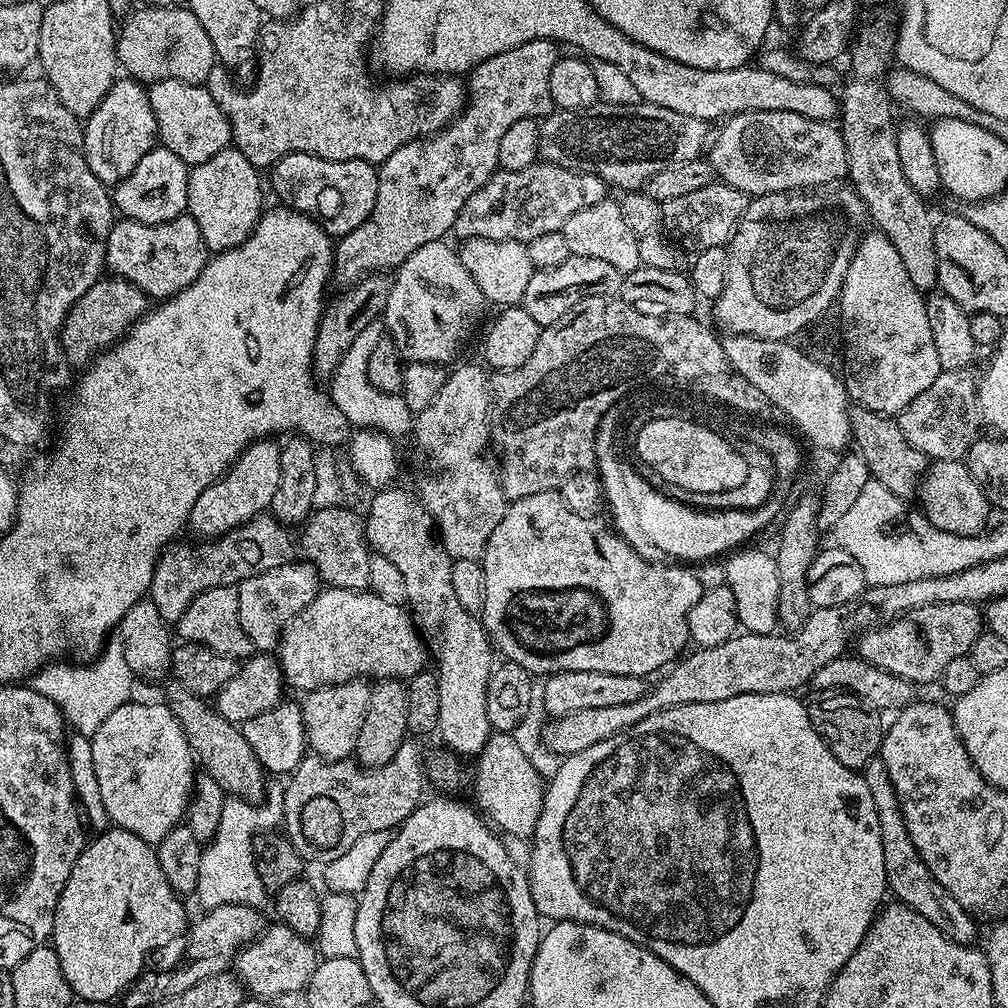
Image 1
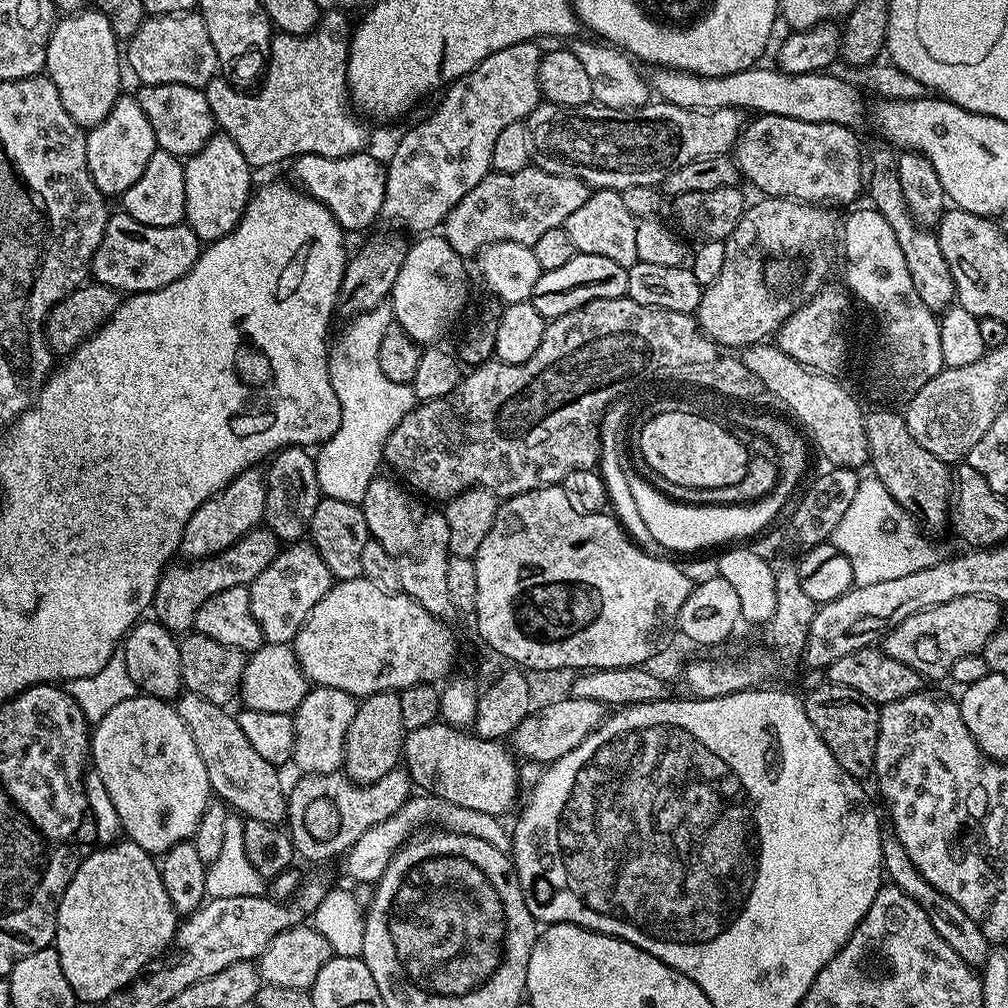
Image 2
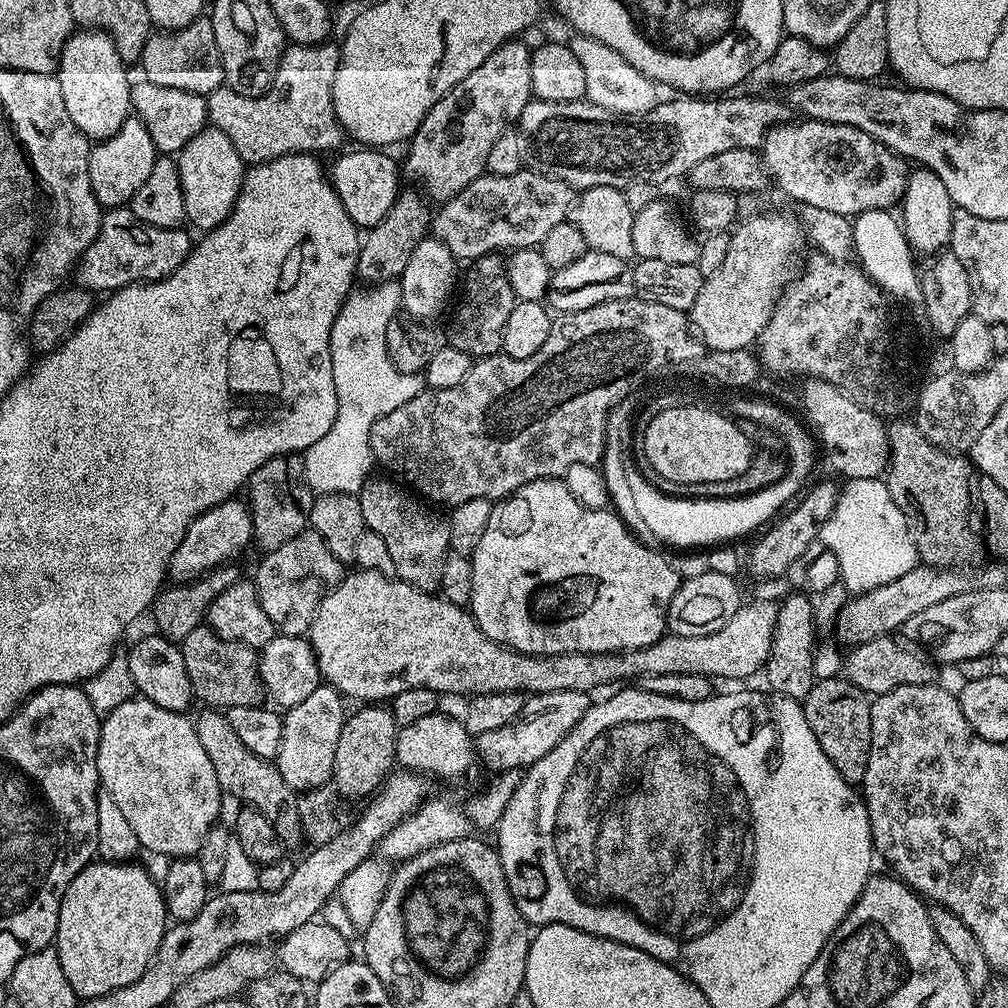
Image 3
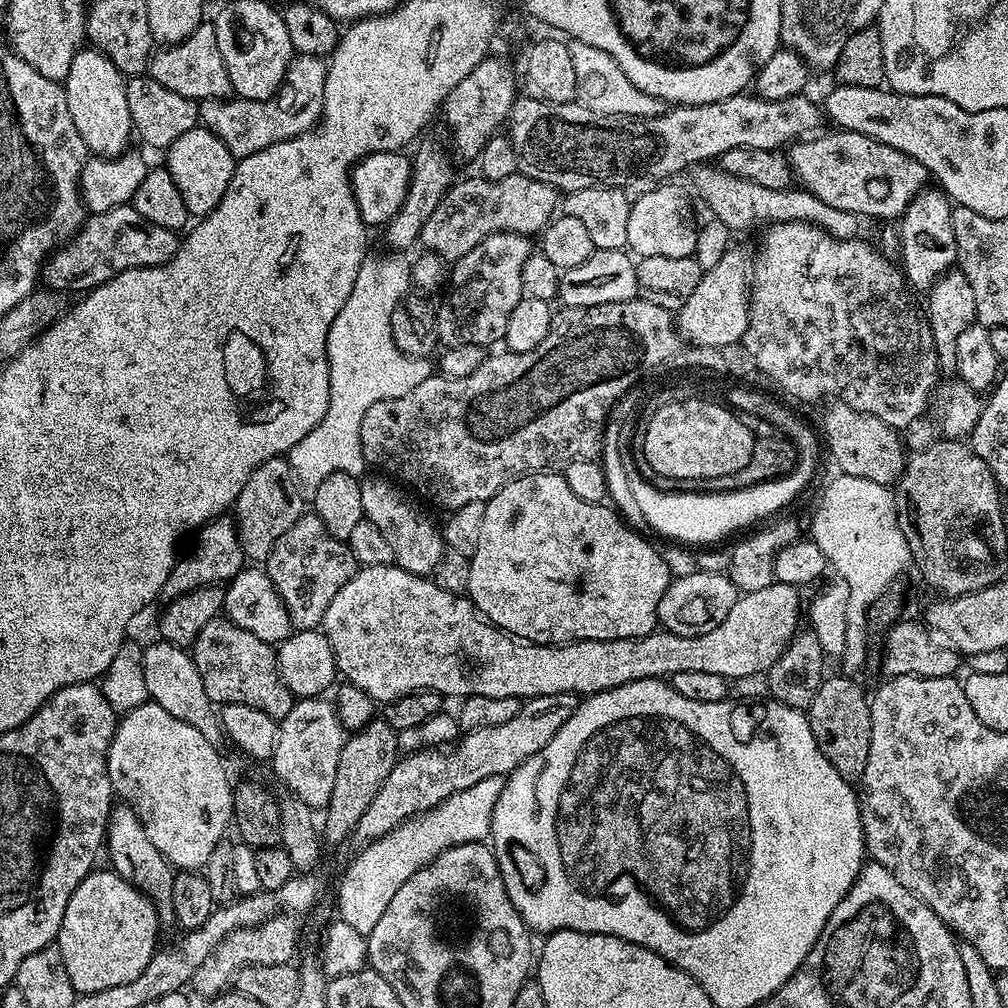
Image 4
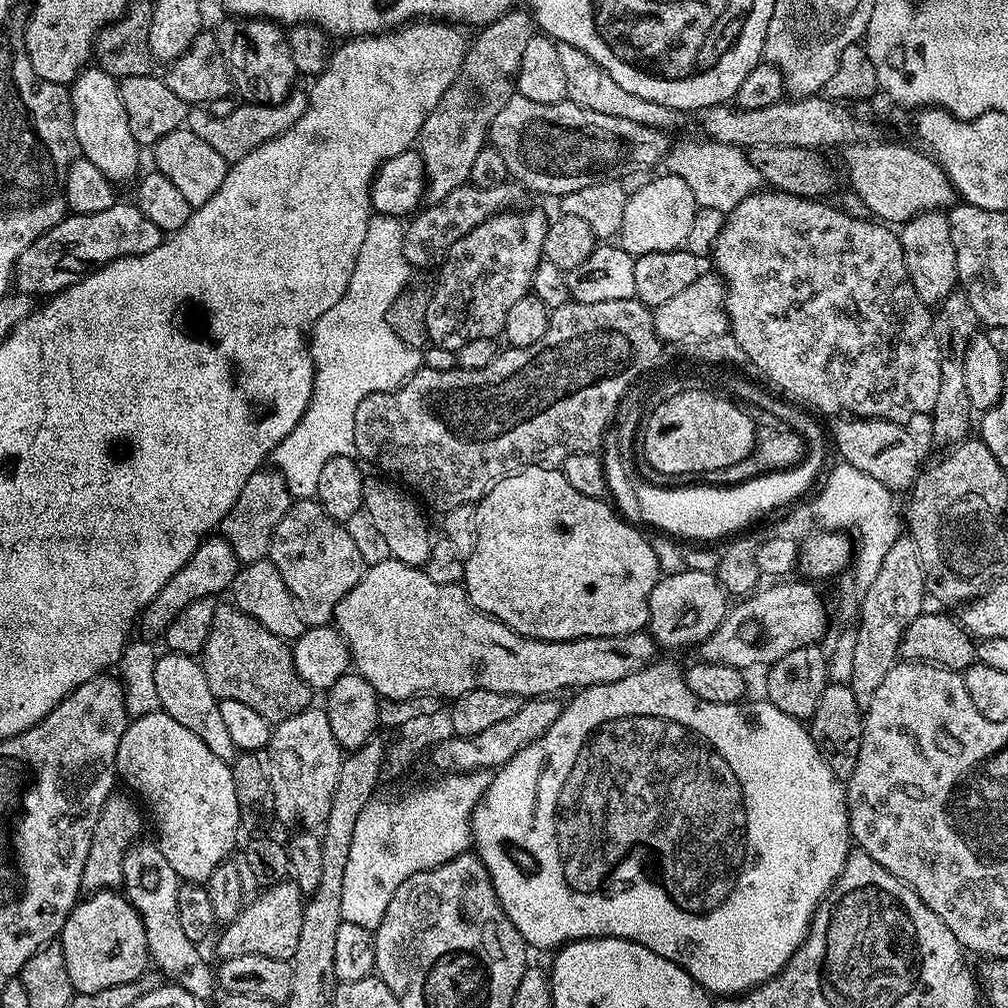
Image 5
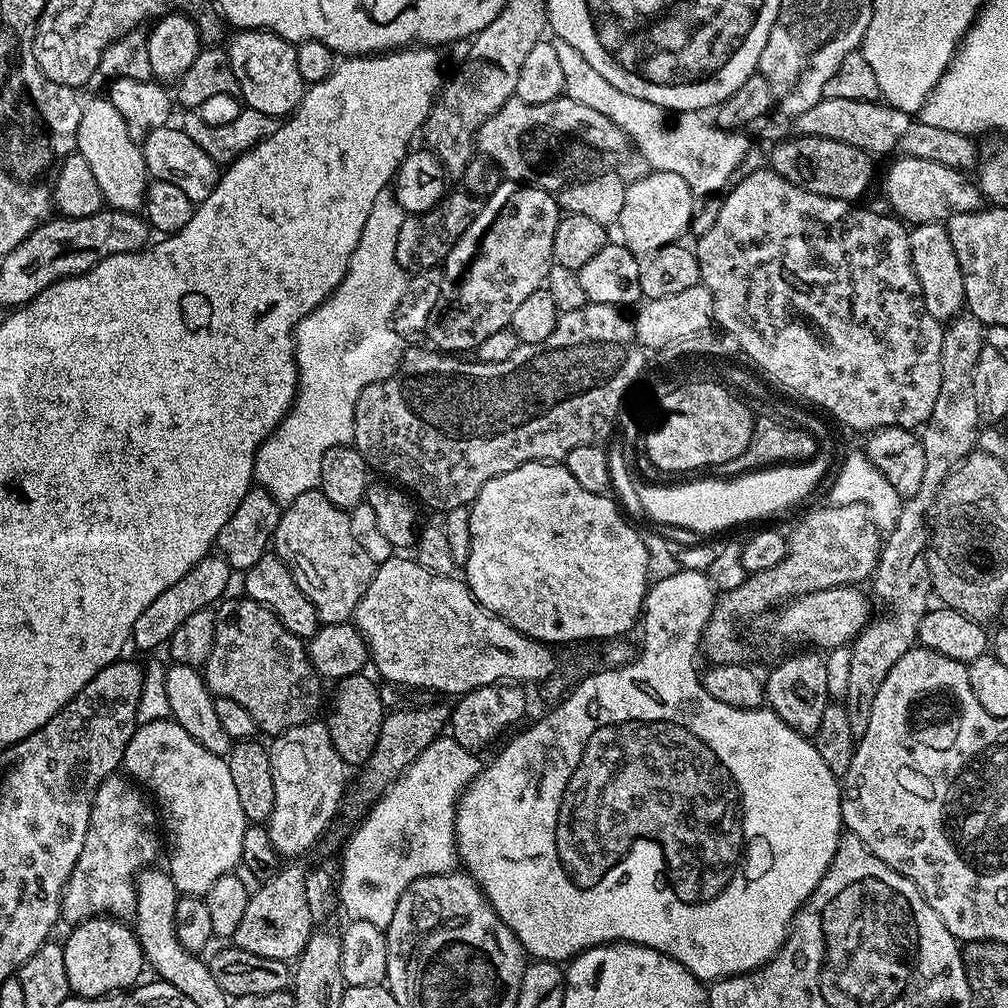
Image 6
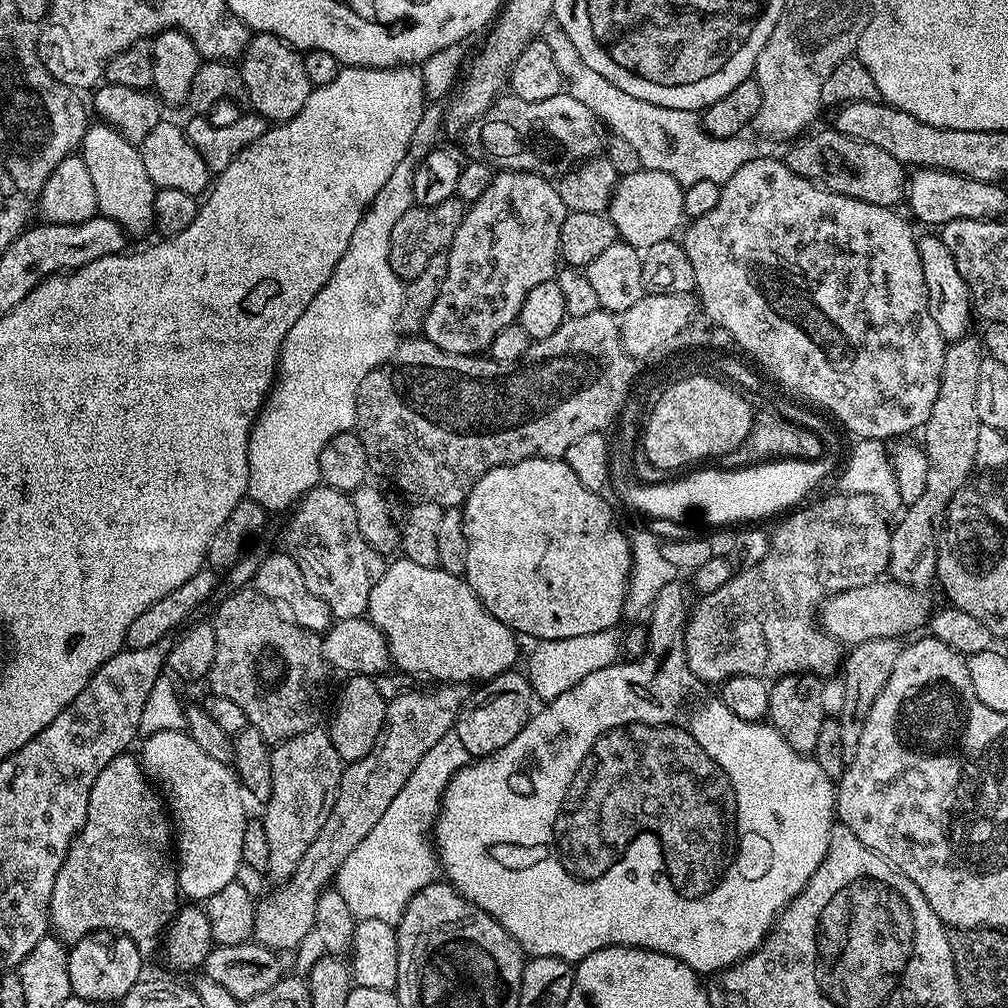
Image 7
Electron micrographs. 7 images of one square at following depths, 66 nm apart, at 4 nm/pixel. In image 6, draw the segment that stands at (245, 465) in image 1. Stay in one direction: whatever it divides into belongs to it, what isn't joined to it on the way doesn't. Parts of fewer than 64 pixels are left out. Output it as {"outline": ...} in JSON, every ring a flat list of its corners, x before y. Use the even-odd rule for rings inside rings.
{"outline":[[209,554,201,558,193,568,186,570,186,574,182,574,182,578,178,578,178,582,174,582,174,586,162,590,162,594,158,594,158,598,154,598,154,602,150,602,146,610,142,610,142,615,134,621,132,627,131,647,141,648,144,652,152,652,155,648,163,649,174,634,174,630,178,630,178,626,182,626,182,622,186,622,190,614,203,608,212,608,217,602,225,599,224,591,227,590,232,576,234,569,228,565,223,556]]}

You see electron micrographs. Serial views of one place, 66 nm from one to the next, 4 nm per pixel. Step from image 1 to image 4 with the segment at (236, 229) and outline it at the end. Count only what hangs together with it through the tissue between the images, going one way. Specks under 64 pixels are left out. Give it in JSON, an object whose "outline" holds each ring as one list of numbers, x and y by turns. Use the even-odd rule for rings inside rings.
{"outline":[[197,126,186,130,182,138,177,138,166,150,166,167,170,178,174,178,174,186,178,186,178,194,182,194,182,202,186,202,189,217,203,218,208,216,222,202,222,194,226,194,226,186,230,186,230,178,236,169,236,157,222,146,222,142,210,130]]}

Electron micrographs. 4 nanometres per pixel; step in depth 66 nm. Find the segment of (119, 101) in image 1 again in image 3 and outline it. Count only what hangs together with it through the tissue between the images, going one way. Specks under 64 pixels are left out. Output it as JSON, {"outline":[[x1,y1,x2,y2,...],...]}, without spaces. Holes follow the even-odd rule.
{"outline":[[134,114,129,115,128,120,122,122,120,130,110,138,93,143,88,154,90,190,94,190,94,198,98,198,101,209,131,205,134,194,138,194,150,170,154,170,157,159,158,153,150,138,150,132]]}

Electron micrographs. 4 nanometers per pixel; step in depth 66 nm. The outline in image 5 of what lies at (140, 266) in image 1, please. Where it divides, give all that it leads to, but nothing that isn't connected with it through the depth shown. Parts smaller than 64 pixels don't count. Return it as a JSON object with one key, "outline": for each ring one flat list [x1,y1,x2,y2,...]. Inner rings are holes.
{"outline":[[118,202,110,210,98,210,98,214,68,214,58,226,38,237,16,261,14,284,19,291,36,298,54,296,119,256,150,254,165,239,165,233,132,202]]}

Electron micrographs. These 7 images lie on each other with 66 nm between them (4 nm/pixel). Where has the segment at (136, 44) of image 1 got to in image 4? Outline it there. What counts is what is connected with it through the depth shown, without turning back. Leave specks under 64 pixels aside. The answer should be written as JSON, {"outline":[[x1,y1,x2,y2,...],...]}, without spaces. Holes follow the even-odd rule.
{"outline":[[202,22,198,30,182,42,153,51,147,75,152,76,154,82,162,82,166,90,174,90,174,94,182,94,182,98,197,102,223,100,233,95,230,74,226,74,226,62,222,62,222,50,218,50,216,25,212,22]]}

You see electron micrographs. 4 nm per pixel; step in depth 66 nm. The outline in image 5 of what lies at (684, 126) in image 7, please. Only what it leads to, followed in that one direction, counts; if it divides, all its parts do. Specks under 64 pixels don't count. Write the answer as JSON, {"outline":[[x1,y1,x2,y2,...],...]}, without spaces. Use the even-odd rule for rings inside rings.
{"outline":[[558,43,558,55,566,73,568,100,571,103,586,110,594,110,598,114,614,114,614,118,630,118,630,122,638,122,651,128,672,130,675,126,677,109,667,108,658,102,650,102,646,98,638,98,638,94,629,94,623,86,618,86,618,82,590,54,578,50,578,46],[700,138,697,144,684,144,681,148,673,147,666,157,667,171,673,176,682,178,690,186,697,205,722,213,733,212,747,196,761,191,760,172,749,160,747,151,723,144,717,140]]}

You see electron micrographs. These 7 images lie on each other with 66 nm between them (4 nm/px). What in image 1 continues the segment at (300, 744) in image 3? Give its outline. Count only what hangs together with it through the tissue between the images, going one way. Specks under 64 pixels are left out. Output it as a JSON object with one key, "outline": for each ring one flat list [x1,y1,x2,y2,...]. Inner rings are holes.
{"outline":[[364,678,315,688,307,693,302,700,307,747,325,761,349,759,355,753,358,730,362,730,362,718,366,718,371,693,369,681]]}

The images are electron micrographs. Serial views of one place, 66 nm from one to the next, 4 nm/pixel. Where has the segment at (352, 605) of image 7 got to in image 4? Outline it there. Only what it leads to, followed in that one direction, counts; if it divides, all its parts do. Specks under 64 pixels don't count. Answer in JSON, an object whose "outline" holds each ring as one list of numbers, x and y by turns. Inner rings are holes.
{"outline":[[301,514,294,526,274,542,274,550,270,550,266,561,270,582,274,582,274,590,282,598,296,630,319,629,324,623,326,606,334,602,334,594,350,582,357,570,356,559,347,543,332,536,315,514]]}

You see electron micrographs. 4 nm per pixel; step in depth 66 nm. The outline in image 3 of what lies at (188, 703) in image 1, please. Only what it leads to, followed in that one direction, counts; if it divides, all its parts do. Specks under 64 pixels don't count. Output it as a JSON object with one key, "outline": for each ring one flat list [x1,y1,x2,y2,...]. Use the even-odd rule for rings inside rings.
{"outline":[[204,708,200,711,202,712,194,720,196,733,202,748,210,755,210,762,214,765,221,791,242,798,245,805,256,808,266,816,285,849,298,847,306,837,297,791,286,782,273,761,262,759,260,755,254,754,243,745,234,728,230,726,227,715,217,709]]}

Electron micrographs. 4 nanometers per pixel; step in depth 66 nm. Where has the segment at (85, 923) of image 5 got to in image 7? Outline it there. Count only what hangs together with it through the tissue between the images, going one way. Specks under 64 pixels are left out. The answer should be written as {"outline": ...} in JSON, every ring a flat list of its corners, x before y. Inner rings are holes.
{"outline":[[89,934,85,940,77,940,68,948,70,966,70,986,73,996,86,998,90,1002,102,1002,105,1006,115,1005,124,995,140,983,144,960,140,957,141,945,129,936,117,935,107,944,95,935]]}

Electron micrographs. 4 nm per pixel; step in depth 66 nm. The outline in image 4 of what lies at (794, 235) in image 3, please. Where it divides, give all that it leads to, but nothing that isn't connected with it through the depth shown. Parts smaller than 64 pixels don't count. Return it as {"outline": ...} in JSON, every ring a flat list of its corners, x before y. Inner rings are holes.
{"outline":[[729,247,722,262,705,271,698,290,675,313,676,330,689,345,722,347,743,341,750,303,750,256,736,247]]}

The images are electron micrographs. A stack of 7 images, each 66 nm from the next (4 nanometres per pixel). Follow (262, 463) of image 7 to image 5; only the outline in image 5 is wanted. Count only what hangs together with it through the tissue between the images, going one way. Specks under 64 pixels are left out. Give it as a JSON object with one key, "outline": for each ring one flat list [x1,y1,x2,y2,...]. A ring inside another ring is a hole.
{"outline":[[373,215,346,294,310,333,316,367,312,401,298,426,286,434,270,457,294,498,315,497,318,474,322,474,322,466,330,458,356,456,354,414,358,414,358,402,372,392,401,388,422,367,421,349,406,346,388,321,394,298,410,283,410,265,404,257,404,230,405,225,397,217]]}

